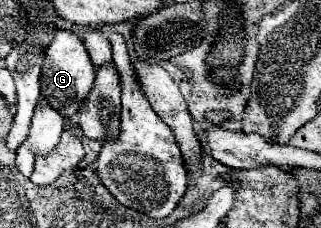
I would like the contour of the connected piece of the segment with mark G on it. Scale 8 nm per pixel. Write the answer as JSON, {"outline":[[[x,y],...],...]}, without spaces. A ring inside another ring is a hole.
{"outline":[[[55,29],[53,39],[45,49],[41,65],[41,95],[51,107],[55,107],[63,117],[71,117],[81,107],[91,83],[95,81],[95,67],[83,47],[83,41],[75,35],[73,29]],[[85,73],[85,75],[83,75]]]}

